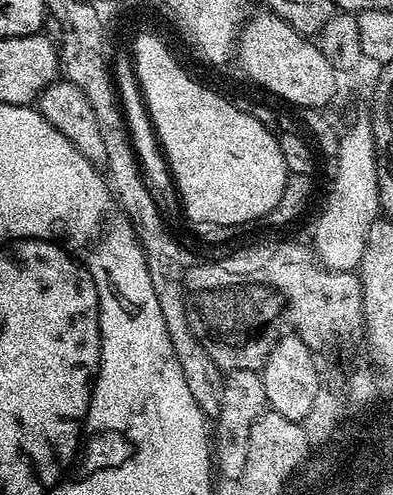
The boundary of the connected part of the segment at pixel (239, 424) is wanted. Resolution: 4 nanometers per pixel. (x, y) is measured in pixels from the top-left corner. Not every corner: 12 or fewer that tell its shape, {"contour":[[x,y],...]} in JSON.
{"contour":[[228,369],[213,419],[222,479],[245,471],[249,431],[268,412],[262,372]]}

